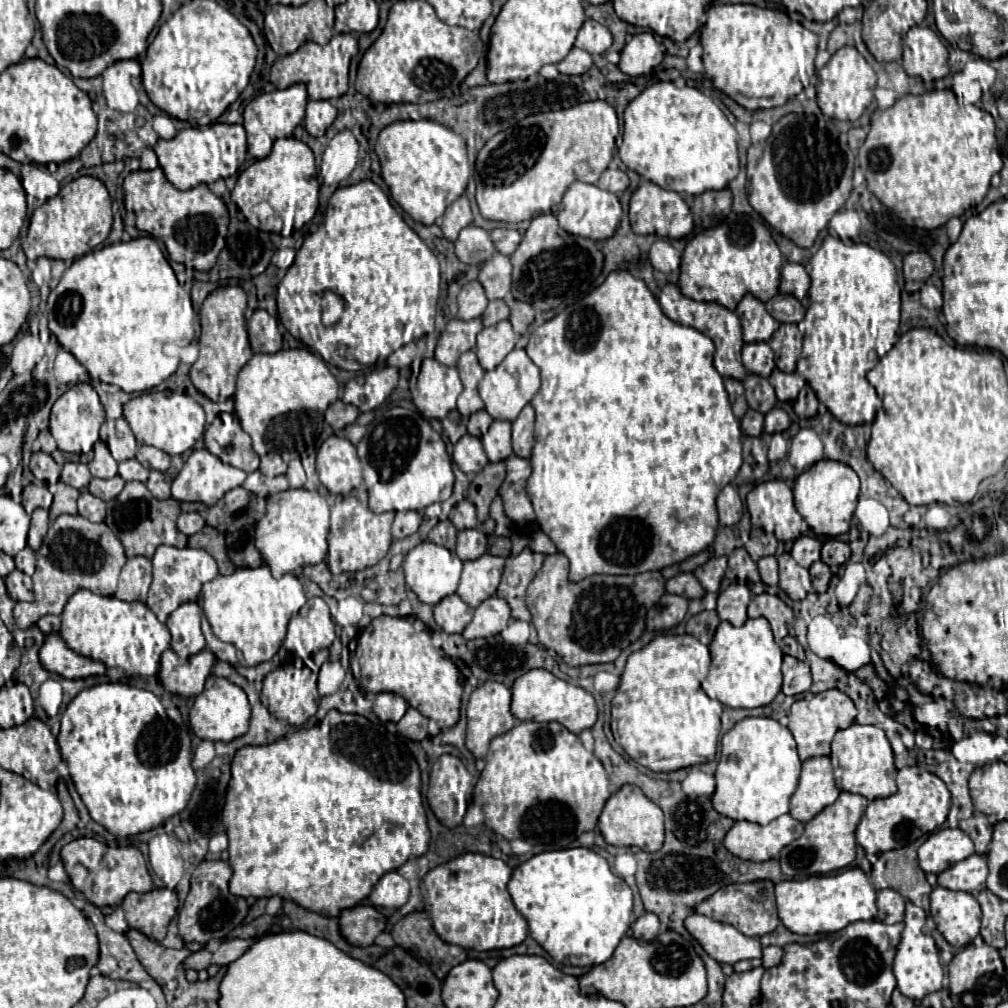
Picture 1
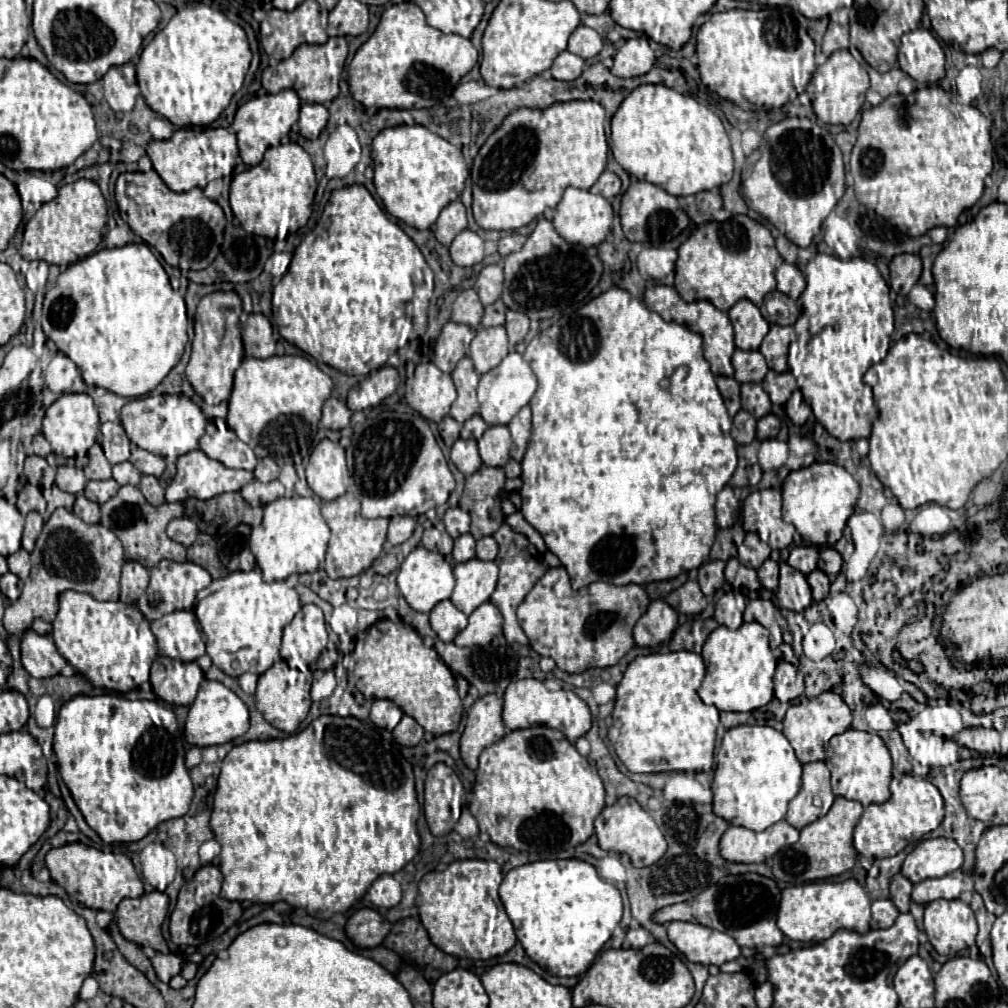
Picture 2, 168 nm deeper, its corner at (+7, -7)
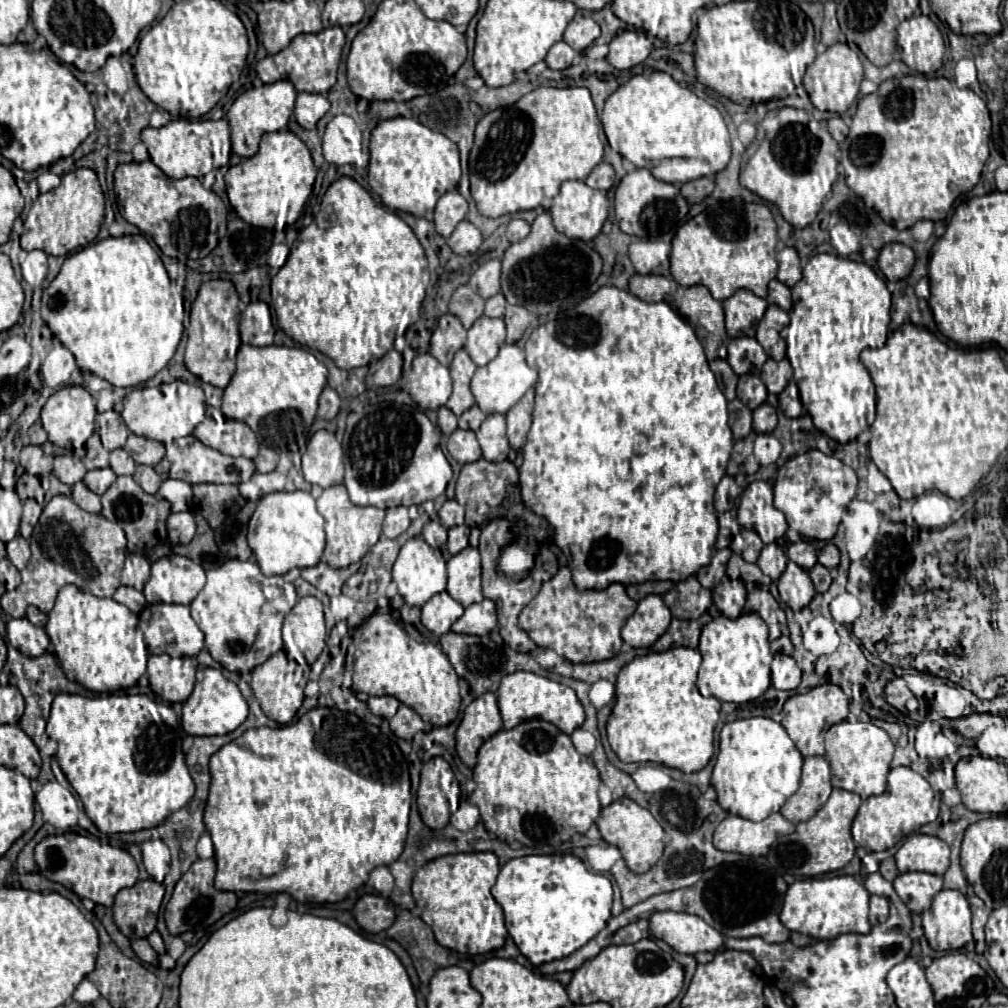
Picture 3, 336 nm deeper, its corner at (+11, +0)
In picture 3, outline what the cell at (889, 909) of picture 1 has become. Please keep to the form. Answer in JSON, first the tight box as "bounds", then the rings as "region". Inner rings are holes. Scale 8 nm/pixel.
{"bounds":[869,895,889,925],"region":[[[871,895],[871,911],[869,911],[869,921],[871,925],[879,925],[889,917],[889,901],[879,895]]]}

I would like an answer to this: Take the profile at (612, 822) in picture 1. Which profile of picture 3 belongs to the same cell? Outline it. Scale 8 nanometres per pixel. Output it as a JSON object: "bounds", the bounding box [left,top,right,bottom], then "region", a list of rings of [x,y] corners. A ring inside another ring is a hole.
{"bounds":[597,797,665,873],"region":[[[621,797],[621,799],[613,801],[611,805],[603,807],[601,815],[597,819],[597,827],[599,827],[603,841],[619,847],[627,867],[633,873],[645,873],[663,853],[663,847],[665,847],[663,845],[663,827],[657,823],[657,819],[647,809],[643,809],[629,797]]]}

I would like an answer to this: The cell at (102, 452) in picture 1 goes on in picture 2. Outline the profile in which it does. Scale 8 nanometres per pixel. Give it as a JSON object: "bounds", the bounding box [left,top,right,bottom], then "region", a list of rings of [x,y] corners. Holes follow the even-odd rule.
{"bounds":[85,444,111,480],"region":[[[93,444],[87,452],[89,464],[85,466],[87,480],[109,480],[111,478],[111,464],[103,454],[103,448],[99,444]]]}

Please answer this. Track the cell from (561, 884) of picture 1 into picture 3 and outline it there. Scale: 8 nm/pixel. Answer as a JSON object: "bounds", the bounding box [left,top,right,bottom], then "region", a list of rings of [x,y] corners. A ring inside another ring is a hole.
{"bounds":[491,855,611,965],"region":[[[527,855],[511,859],[501,867],[491,893],[503,907],[509,935],[533,965],[551,963],[575,953],[605,929],[611,919],[611,881],[587,869],[577,855]]]}

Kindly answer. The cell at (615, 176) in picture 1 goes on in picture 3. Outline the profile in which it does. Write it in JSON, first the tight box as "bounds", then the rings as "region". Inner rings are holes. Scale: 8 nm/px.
{"bounds":[585,163,615,191],"region":[[[599,163],[593,171],[591,171],[591,175],[585,179],[585,183],[589,185],[589,187],[593,187],[593,189],[599,189],[599,191],[607,191],[607,189],[611,189],[613,187],[613,183],[615,183],[615,171],[613,171],[613,167],[609,165],[609,163]]]}

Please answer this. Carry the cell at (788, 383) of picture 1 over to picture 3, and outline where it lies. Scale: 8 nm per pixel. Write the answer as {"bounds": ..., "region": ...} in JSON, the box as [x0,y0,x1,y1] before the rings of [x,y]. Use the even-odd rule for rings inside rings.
{"bounds":[761,359,793,393],"region":[[[769,359],[765,363],[765,369],[761,371],[761,381],[765,383],[767,391],[769,393],[781,393],[785,389],[785,385],[791,381],[793,377],[793,369],[789,365],[789,359],[783,359],[783,361],[773,361]]]}

